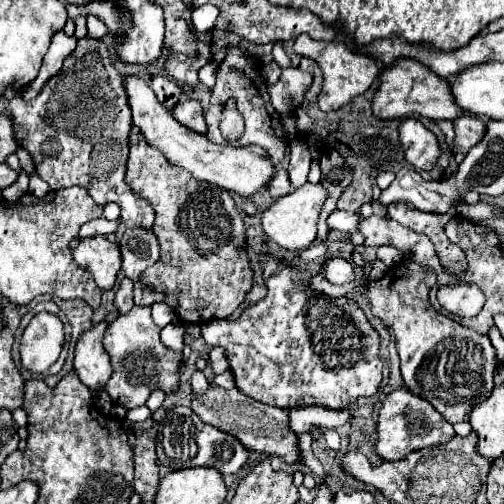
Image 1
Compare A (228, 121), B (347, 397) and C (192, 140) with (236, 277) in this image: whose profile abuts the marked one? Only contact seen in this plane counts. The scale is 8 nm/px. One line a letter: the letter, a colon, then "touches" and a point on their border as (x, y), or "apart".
A: apart
B: touches (216, 318)
C: touches (181, 166)

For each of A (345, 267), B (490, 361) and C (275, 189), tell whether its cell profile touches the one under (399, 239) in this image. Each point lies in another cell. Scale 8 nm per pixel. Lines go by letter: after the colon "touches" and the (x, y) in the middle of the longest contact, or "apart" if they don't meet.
A: apart
B: touches (422, 264)
C: apart

